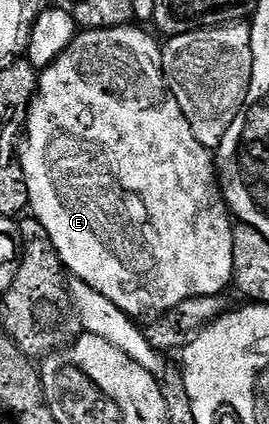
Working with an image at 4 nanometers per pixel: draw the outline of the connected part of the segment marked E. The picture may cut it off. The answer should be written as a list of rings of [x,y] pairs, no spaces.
[[[140,26],[123,28],[90,28],[77,31],[72,45],[60,57],[39,73],[36,82],[36,94],[28,106],[26,132],[28,128],[28,145],[23,145],[18,159],[28,191],[28,208],[42,226],[46,226],[46,234],[50,234],[50,242],[60,255],[65,269],[75,279],[86,282],[98,294],[110,298],[115,304],[133,318],[140,316],[156,316],[167,314],[182,302],[193,300],[199,296],[219,296],[224,287],[232,284],[234,270],[234,227],[233,217],[228,210],[228,203],[218,183],[218,169],[214,156],[209,149],[194,138],[194,130],[190,130],[190,122],[186,114],[182,114],[182,106],[178,106],[172,95],[167,80],[164,79],[162,62],[160,61],[161,45],[156,44],[152,36],[147,36]]]

